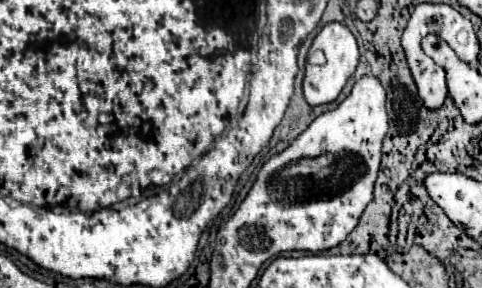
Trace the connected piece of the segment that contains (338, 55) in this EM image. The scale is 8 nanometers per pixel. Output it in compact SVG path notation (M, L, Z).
M328 23L322 27L322 31L314 37L310 51L322 51L326 55L324 65L306 65L306 75L304 75L304 97L308 105L324 105L336 101L340 91L344 89L346 81L354 75L356 65L358 65L358 45L350 29L342 23Z

